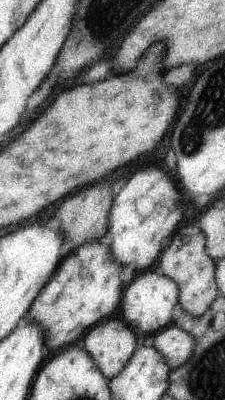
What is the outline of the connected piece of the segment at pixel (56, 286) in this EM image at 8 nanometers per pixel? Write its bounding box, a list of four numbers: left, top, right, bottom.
[23,239,122,353]

